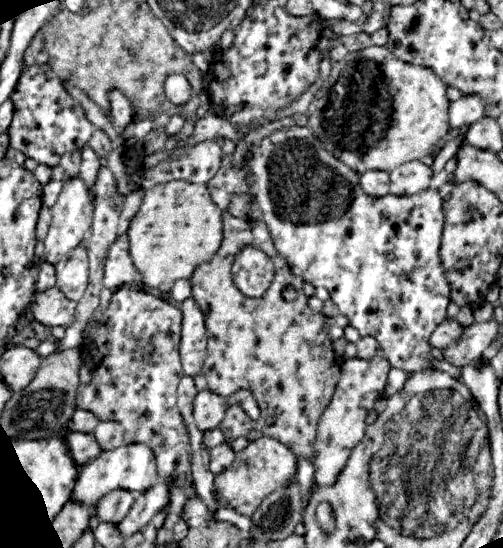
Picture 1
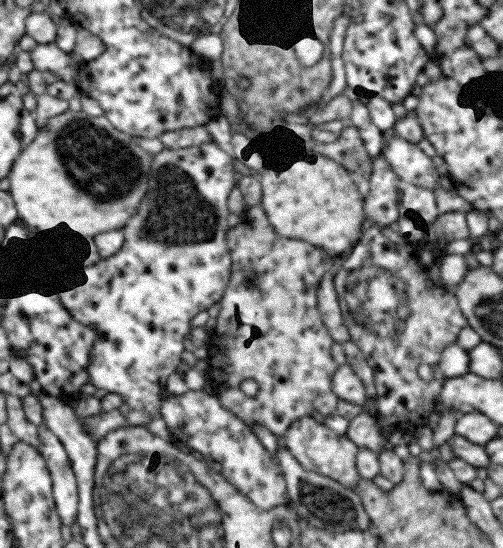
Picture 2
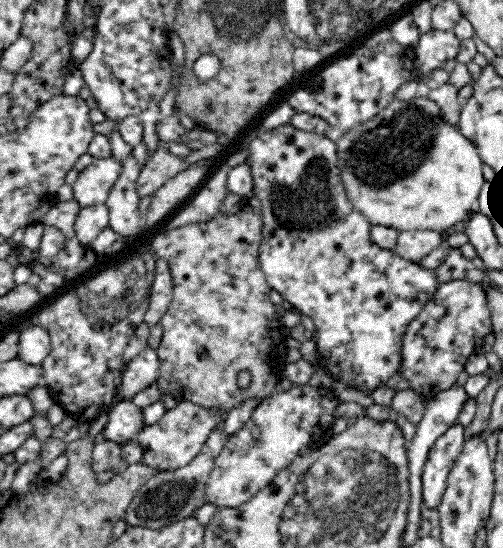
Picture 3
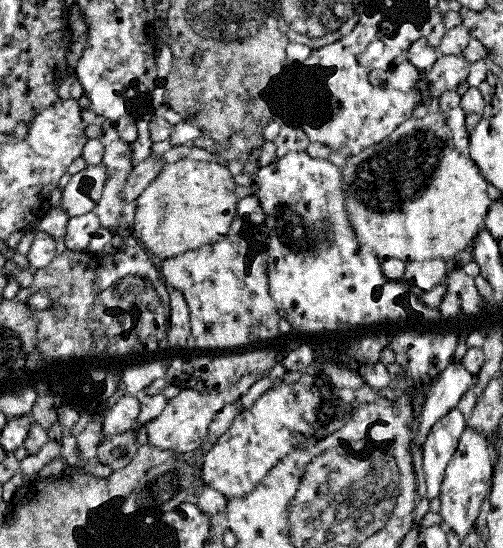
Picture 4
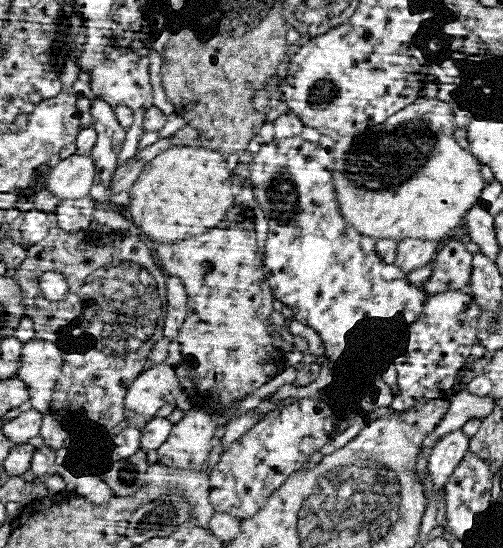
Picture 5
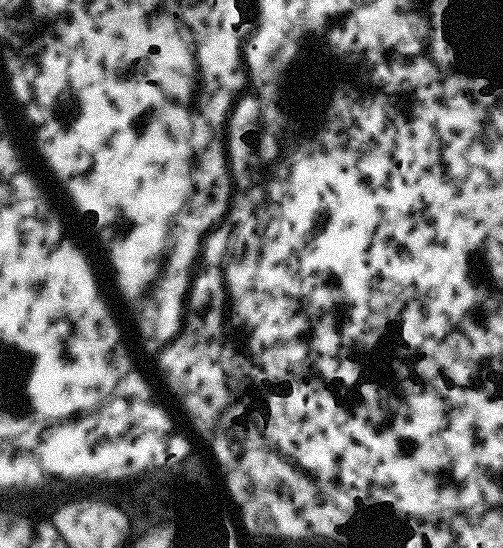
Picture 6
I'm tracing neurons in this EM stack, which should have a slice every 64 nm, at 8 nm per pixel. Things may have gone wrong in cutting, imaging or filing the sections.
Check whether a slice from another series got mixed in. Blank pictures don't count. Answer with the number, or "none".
6

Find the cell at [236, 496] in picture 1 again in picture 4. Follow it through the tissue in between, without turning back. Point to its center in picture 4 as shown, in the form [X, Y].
[184, 426]

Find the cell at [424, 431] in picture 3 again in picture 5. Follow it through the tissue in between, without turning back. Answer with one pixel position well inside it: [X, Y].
[463, 406]

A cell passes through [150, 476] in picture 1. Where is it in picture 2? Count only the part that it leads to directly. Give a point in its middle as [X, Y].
[470, 394]

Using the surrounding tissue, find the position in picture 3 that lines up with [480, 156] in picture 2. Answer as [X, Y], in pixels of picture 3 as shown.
[31, 169]

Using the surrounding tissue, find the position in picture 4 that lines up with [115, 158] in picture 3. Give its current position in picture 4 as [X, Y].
[108, 159]

